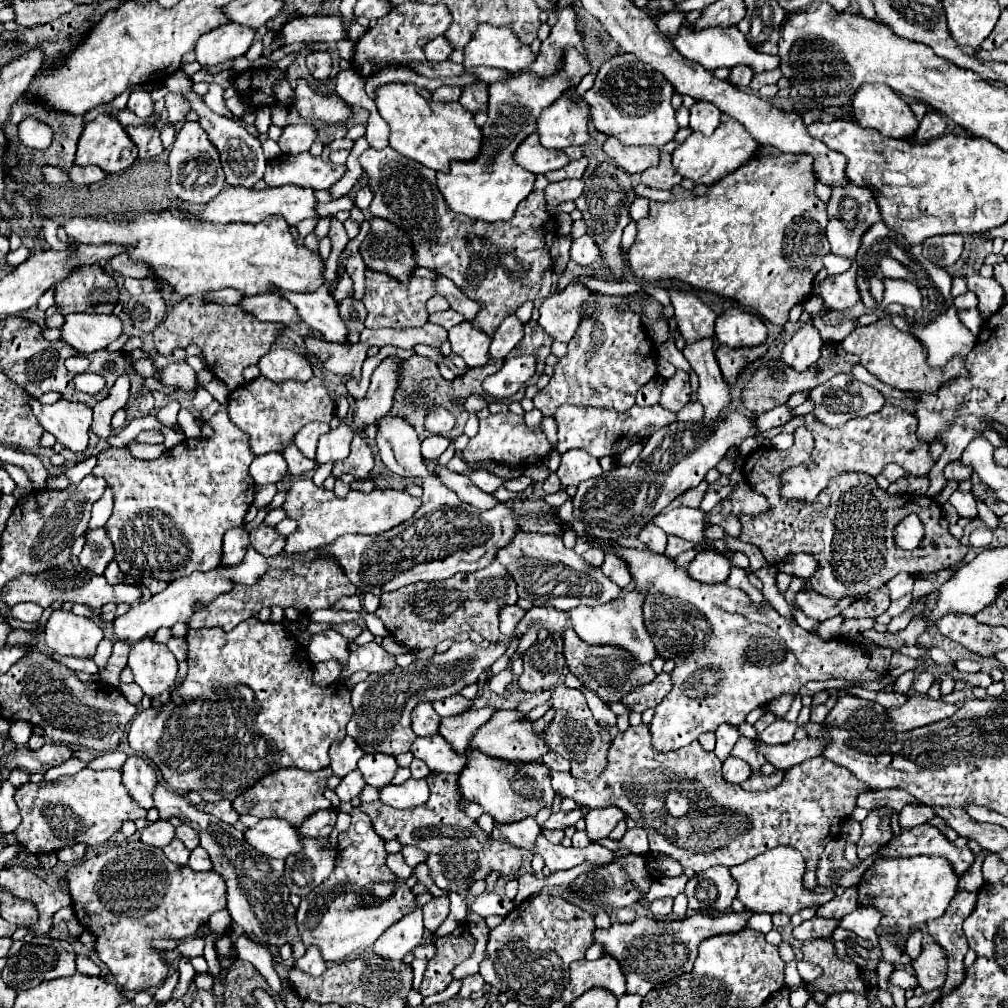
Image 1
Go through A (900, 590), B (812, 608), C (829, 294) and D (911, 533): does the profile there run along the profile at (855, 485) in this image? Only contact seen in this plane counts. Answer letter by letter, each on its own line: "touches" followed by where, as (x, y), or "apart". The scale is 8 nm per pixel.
A: touches (899, 573)
B: touches (831, 597)
C: apart
D: touches (921, 539)

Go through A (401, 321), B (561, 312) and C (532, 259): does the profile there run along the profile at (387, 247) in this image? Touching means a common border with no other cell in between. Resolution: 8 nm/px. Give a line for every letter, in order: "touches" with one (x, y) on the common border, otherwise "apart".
A: touches (390, 275)
B: apart
C: touches (402, 229)

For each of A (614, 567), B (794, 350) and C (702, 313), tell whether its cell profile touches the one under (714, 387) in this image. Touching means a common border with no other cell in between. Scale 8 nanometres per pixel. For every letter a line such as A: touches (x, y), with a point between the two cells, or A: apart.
A: apart
B: apart
C: touches (699, 339)

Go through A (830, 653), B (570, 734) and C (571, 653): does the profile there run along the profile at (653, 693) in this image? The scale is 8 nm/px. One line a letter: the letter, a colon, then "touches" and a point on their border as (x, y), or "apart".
A: touches (669, 691)
B: apart
C: touches (638, 686)

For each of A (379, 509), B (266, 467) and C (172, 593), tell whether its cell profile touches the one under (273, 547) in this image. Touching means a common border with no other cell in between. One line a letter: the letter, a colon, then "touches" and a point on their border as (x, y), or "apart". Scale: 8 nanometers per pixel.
A: touches (285, 545)
B: apart
C: touches (264, 555)

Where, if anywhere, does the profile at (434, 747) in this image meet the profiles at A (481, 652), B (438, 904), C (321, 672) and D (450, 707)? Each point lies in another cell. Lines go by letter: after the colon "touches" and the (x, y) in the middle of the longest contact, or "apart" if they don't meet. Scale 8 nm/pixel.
A: touches (412, 743)
B: apart
C: apart
D: apart

